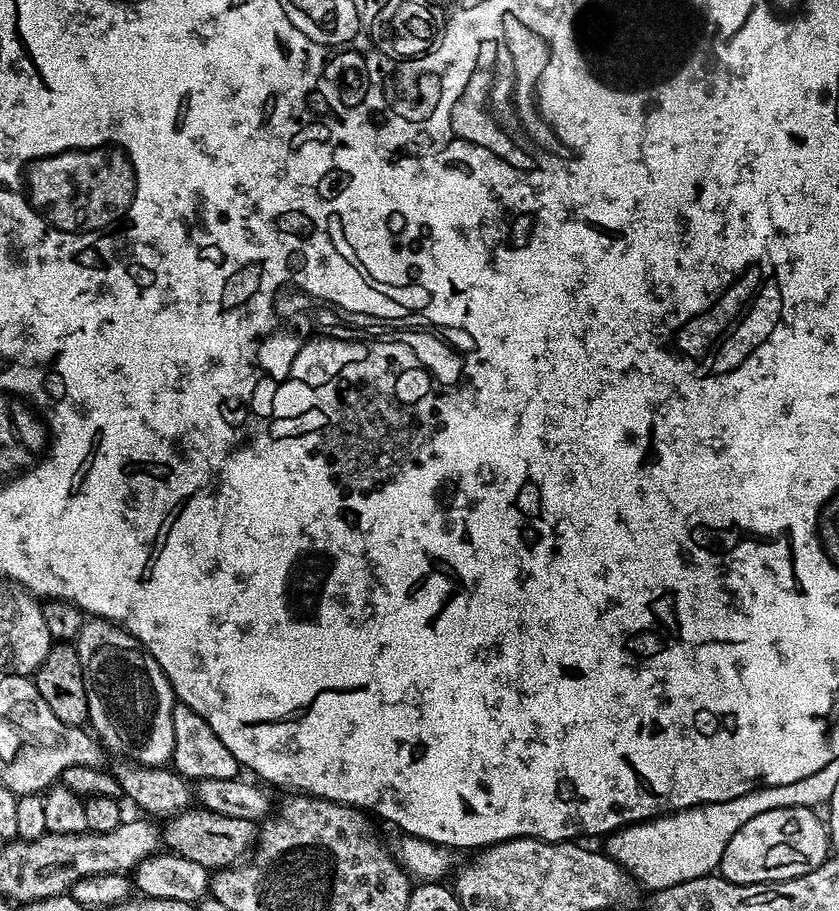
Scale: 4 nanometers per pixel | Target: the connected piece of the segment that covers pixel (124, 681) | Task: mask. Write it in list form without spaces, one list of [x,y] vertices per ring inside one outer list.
[[[99,618],[85,619],[82,630],[76,635],[74,643],[76,645],[78,658],[82,662],[82,678],[86,682],[86,702],[88,703],[87,723],[89,725],[92,724],[93,729],[91,728],[91,731],[98,737],[99,743],[103,745],[105,749],[110,748],[112,751],[117,752],[117,754],[120,755],[117,757],[134,764],[145,764],[147,768],[159,768],[167,765],[174,754],[174,710],[172,709],[174,693],[170,682],[166,678],[166,674],[160,669],[155,658],[152,657],[140,644],[140,641],[133,638],[123,626],[114,624],[110,620],[101,620]]]

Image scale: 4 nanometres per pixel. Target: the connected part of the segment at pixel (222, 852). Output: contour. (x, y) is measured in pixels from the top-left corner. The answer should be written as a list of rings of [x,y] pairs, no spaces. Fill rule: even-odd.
[[[199,806],[185,808],[171,817],[167,824],[168,829],[165,827],[162,832],[167,851],[182,858],[190,858],[190,862],[198,862],[198,866],[209,870],[231,868],[241,863],[258,840],[258,828],[253,821],[246,818],[226,818],[226,814],[218,814]]]

